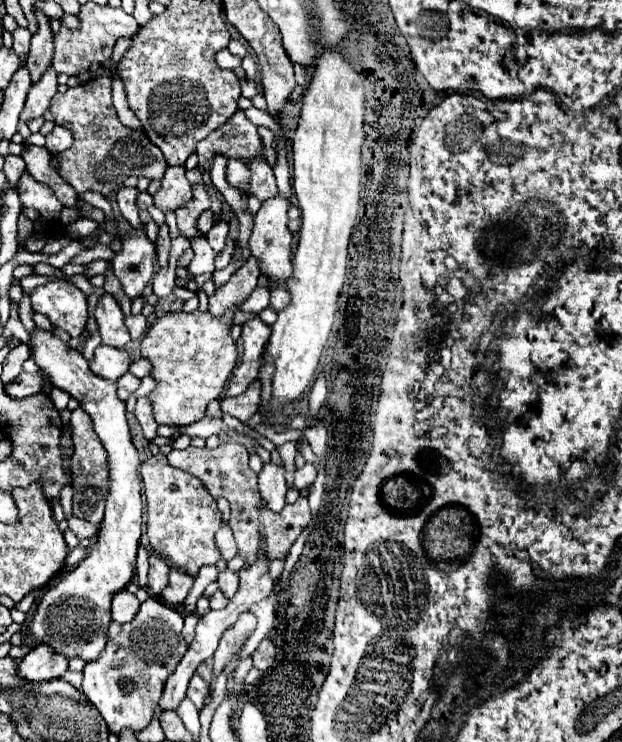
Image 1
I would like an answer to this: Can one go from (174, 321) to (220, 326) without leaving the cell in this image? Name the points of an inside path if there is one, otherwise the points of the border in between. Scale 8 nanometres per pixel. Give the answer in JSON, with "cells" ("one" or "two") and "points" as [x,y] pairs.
{"cells":"one","points":[[175,322]]}

